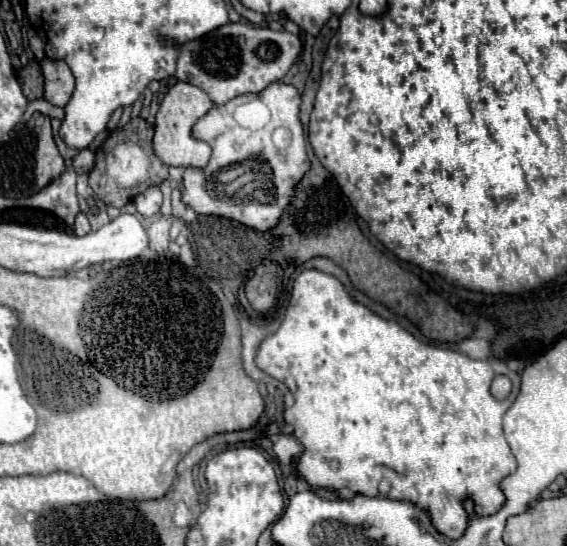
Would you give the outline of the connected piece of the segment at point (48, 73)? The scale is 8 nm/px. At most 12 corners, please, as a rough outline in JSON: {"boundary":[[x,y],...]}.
{"boundary":[[44,59],[46,101],[64,107],[70,101],[70,67]]}

